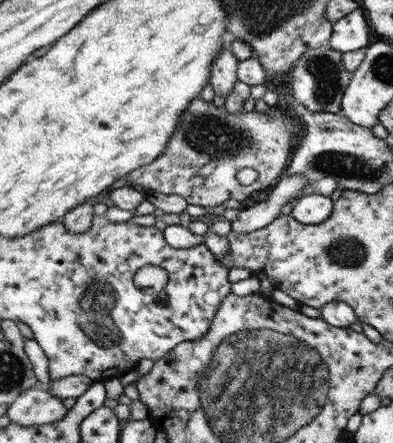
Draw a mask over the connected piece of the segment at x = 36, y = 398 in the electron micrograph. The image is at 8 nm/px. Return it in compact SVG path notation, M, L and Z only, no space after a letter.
M38 384L29 390L23 390L10 405L6 413L9 422L17 426L41 426L61 420L67 414L67 408L61 399L54 397L47 390L41 390Z

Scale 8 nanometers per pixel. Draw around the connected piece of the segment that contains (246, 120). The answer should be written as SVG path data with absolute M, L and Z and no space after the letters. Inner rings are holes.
M193 98L184 112L179 114L179 122L170 136L165 149L160 156L154 158L149 164L133 169L125 176L127 186L144 192L154 190L161 194L177 194L185 199L187 204L198 204L202 207L217 207L223 201L235 200L239 203L248 198L255 190L266 190L273 185L283 174L290 154L294 148L295 140L303 132L303 126L287 110L281 107L270 107L268 112L240 110L233 114L225 108L216 108L213 103L203 102L201 98ZM241 168L253 168L257 172L257 179L249 185L240 184L235 174Z

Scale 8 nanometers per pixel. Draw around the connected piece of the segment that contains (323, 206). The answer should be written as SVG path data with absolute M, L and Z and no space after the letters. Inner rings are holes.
M313 193L292 202L289 216L299 225L315 225L325 221L331 210L332 202L328 197Z

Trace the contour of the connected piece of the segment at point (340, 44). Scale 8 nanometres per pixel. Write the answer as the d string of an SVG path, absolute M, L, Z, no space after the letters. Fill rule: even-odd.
M357 8L332 23L328 48L340 53L363 48L368 42L368 28L362 11Z

